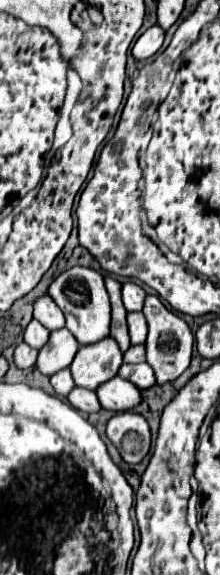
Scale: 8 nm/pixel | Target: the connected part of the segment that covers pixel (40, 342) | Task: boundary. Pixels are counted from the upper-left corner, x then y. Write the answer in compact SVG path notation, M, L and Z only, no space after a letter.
M34 319L30 321L30 325L24 331L24 341L34 349L42 349L48 343L48 337L50 337L50 331L44 329L40 323L36 323Z

